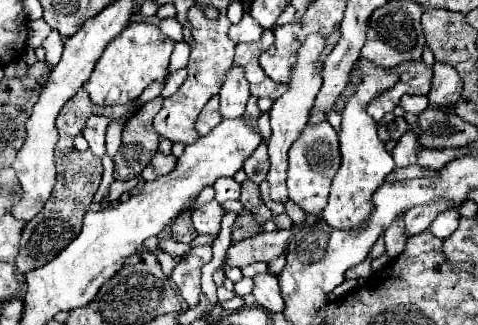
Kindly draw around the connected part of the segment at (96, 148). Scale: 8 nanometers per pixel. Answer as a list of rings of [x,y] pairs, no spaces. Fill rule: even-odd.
[[[89,116],[87,124],[83,128],[83,136],[89,142],[89,148],[95,156],[103,156],[105,154],[105,132],[109,126],[111,118],[107,116]]]

